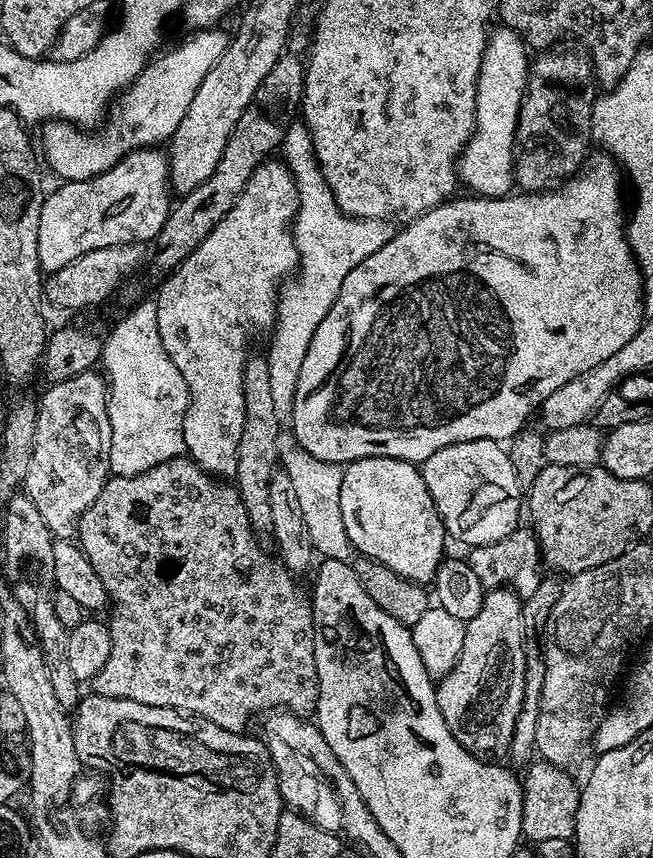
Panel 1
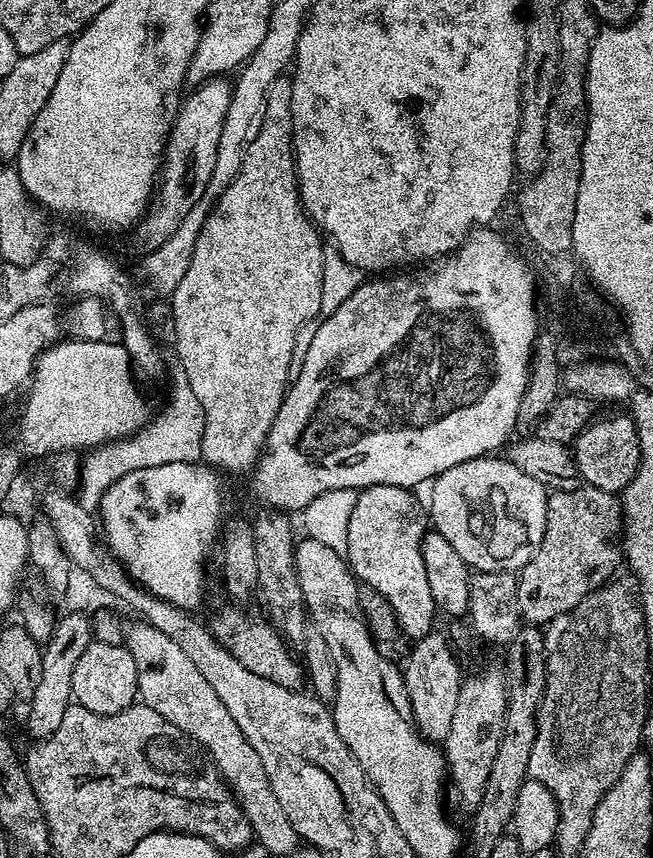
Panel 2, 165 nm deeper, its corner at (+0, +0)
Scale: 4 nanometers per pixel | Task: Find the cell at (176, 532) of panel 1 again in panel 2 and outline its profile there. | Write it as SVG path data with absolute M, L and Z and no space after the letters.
M228 608L213 618L210 631L219 643L234 654L234 658L238 658L238 662L242 662L242 666L246 666L246 670L270 682L278 682L278 686L299 689L306 680L305 665L297 657L297 661L292 657L293 649L280 635L276 625L263 615L260 616L247 616L244 612L235 612L234 609Z

